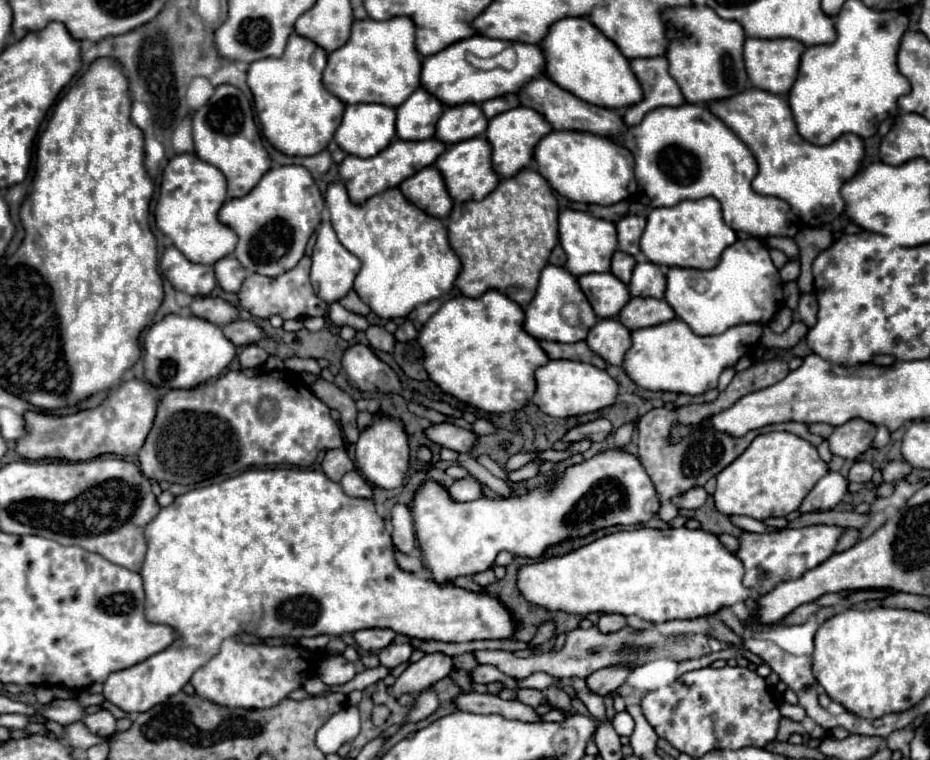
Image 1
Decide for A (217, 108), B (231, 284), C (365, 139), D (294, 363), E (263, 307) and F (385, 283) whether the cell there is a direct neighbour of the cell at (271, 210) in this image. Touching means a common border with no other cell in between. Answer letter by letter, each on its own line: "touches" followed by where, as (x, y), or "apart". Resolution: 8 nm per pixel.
A: touches (252, 188)
B: touches (240, 263)
C: apart
D: apart
E: touches (281, 273)
F: touches (324, 201)

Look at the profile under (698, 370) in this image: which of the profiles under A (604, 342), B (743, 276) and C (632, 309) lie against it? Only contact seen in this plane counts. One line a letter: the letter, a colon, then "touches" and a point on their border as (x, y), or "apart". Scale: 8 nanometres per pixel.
A: touches (627, 349)
B: touches (717, 333)
C: touches (654, 325)

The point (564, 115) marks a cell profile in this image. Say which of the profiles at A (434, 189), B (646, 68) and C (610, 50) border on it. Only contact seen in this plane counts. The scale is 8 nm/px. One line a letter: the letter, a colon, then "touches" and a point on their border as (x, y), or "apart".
A: apart
B: touches (622, 119)
C: touches (579, 97)

